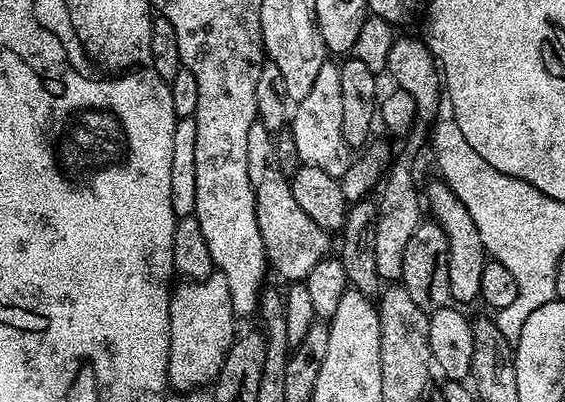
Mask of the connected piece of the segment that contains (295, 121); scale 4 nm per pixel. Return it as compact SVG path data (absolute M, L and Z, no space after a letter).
M332 60L324 61L322 68L318 68L318 76L315 77L310 92L296 104L296 111L290 123L301 163L306 166L320 168L322 172L326 172L326 176L337 180L347 172L348 166L354 157L353 147L348 146L346 140L342 137L342 91L339 70L340 67L336 62L332 63Z

